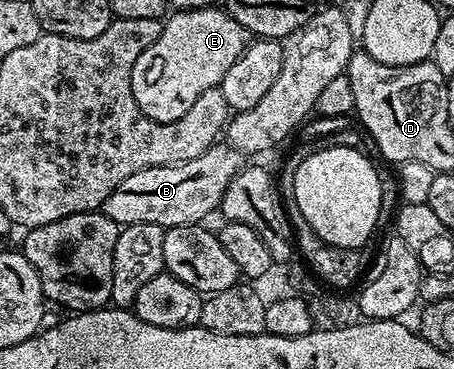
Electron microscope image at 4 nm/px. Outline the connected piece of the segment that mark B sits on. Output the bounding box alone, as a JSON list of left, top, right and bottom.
[102,143,242,229]

